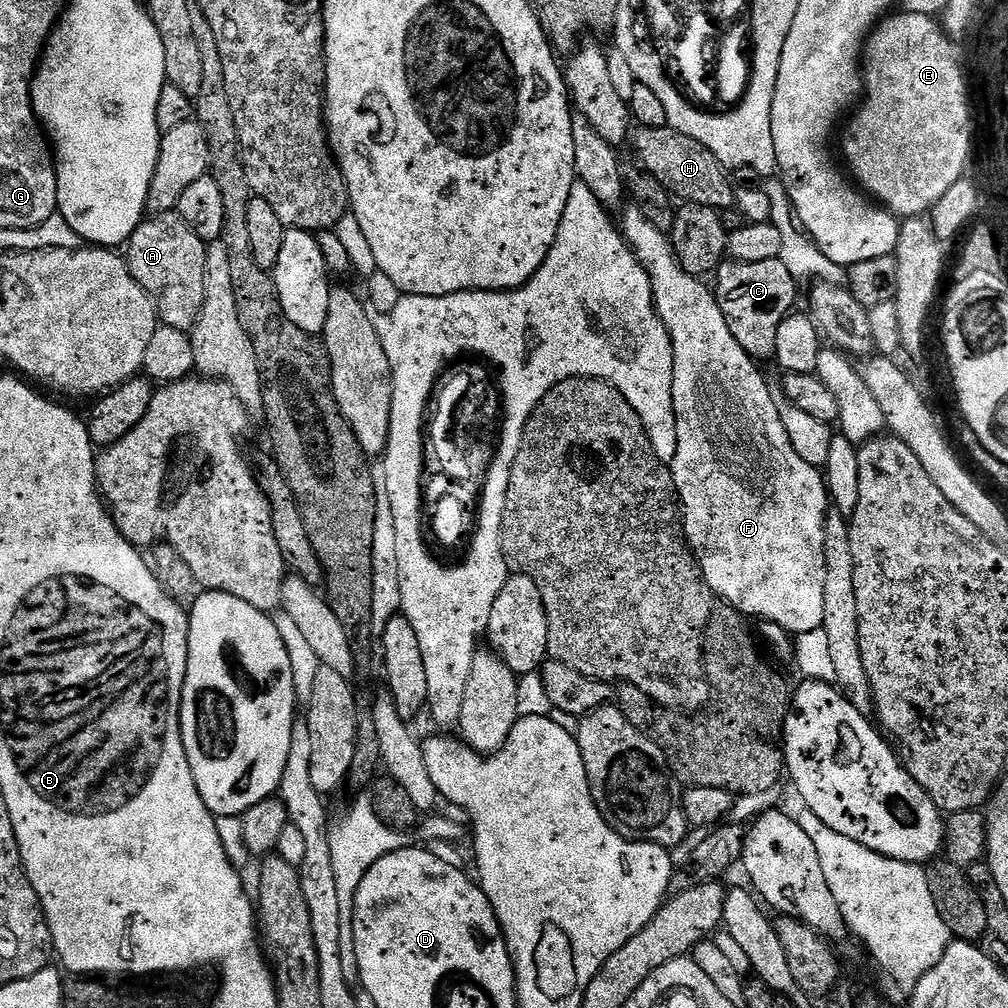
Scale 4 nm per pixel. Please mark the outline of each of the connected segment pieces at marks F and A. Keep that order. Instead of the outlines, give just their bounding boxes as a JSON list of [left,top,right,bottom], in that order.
[[622,206,830,634],[126,210,208,333]]

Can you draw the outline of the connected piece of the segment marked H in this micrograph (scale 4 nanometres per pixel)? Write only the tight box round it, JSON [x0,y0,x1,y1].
[634,127,737,210]

